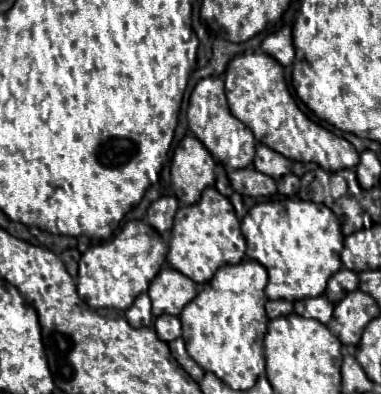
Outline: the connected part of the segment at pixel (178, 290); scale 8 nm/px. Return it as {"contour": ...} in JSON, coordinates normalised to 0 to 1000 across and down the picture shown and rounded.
{"contour":[[[430,680],[394,716],[388,751],[399,761],[399,802],[467,802],[478,782],[514,751],[514,721],[457,680]]]}

